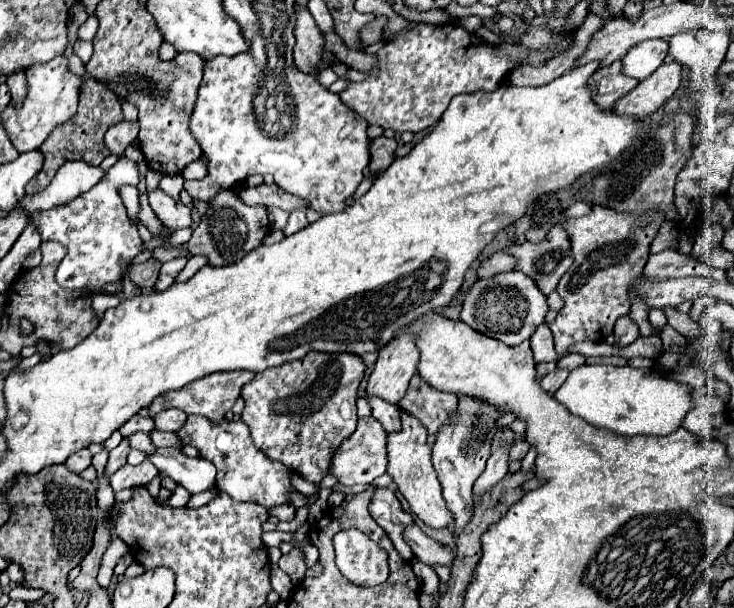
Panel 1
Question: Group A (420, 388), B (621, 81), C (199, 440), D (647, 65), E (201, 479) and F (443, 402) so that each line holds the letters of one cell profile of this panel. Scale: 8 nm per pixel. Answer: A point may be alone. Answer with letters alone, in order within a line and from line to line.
A F
B
C
D
E

